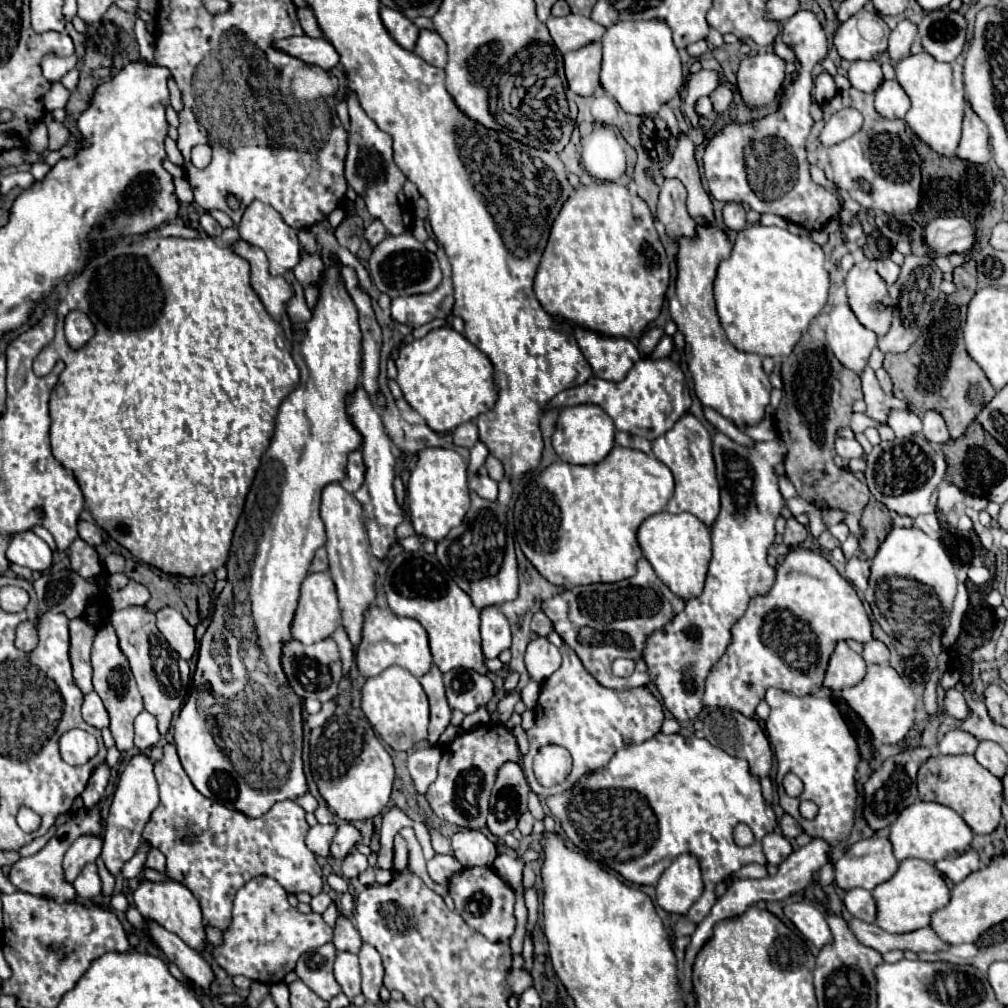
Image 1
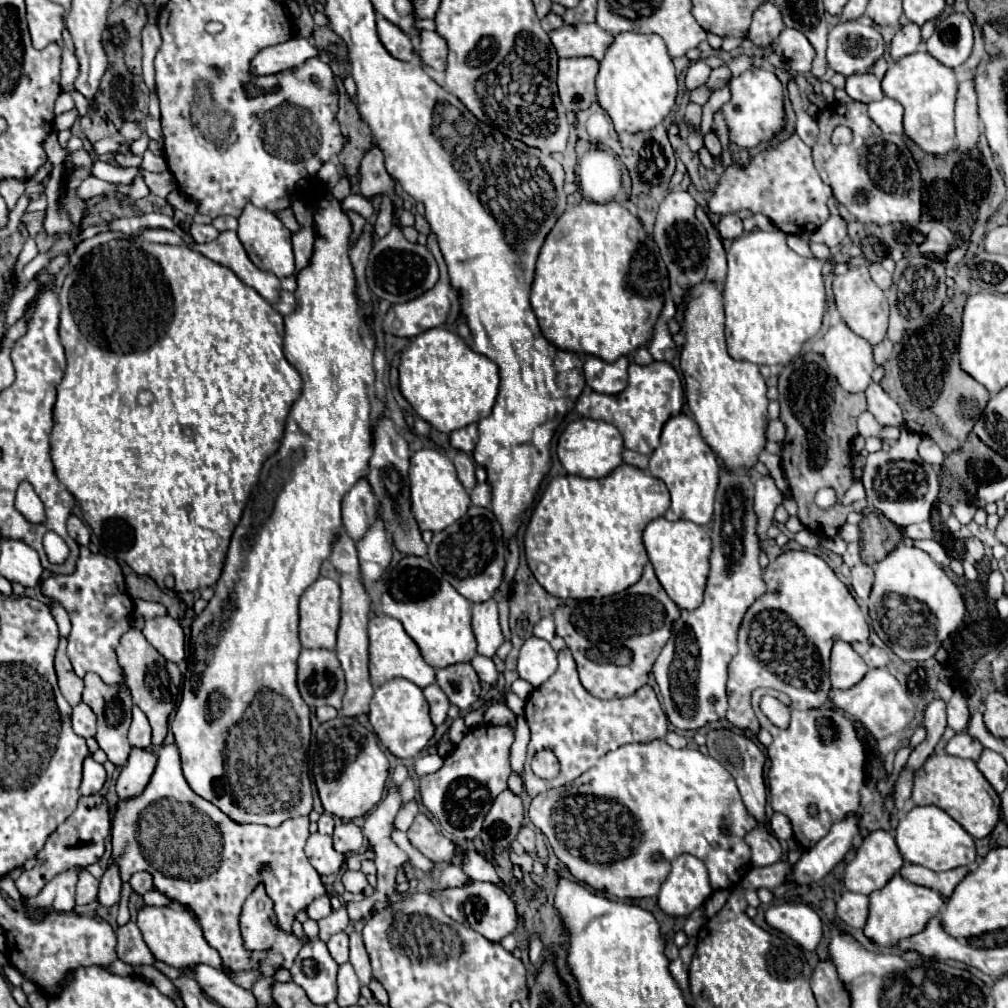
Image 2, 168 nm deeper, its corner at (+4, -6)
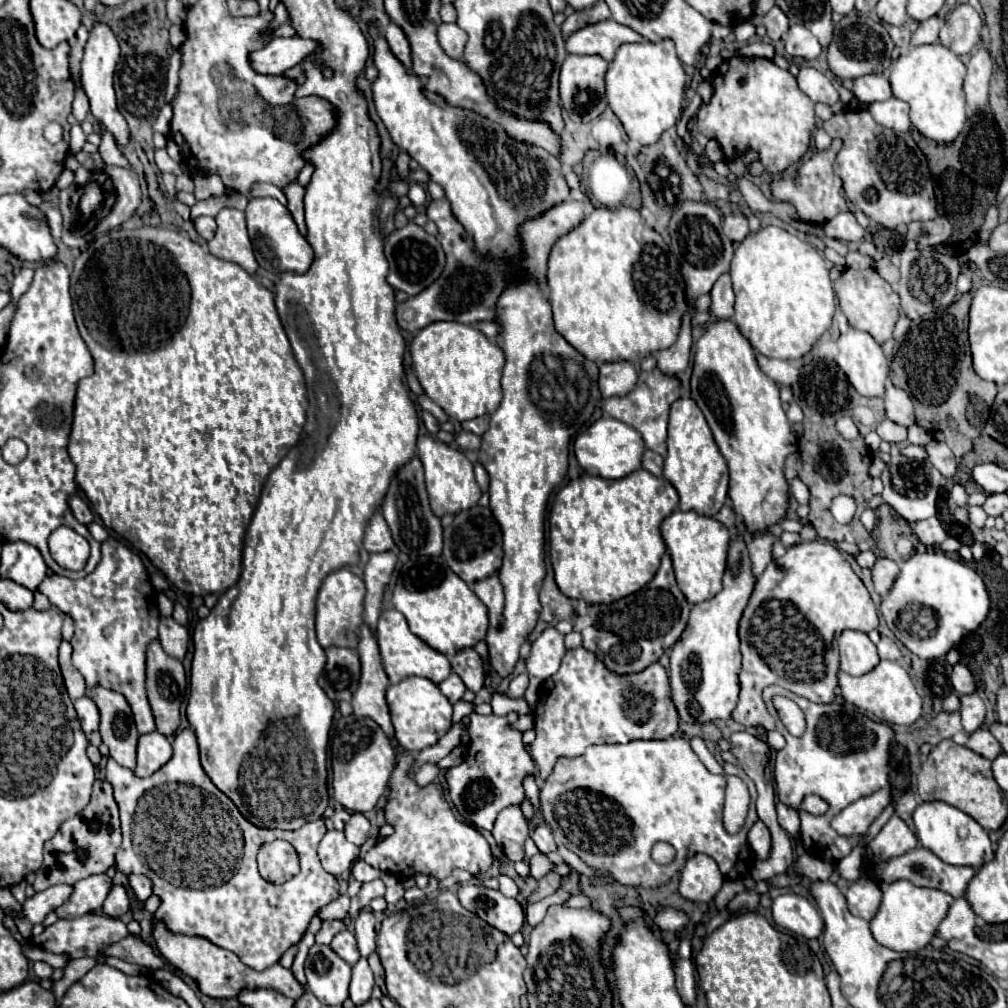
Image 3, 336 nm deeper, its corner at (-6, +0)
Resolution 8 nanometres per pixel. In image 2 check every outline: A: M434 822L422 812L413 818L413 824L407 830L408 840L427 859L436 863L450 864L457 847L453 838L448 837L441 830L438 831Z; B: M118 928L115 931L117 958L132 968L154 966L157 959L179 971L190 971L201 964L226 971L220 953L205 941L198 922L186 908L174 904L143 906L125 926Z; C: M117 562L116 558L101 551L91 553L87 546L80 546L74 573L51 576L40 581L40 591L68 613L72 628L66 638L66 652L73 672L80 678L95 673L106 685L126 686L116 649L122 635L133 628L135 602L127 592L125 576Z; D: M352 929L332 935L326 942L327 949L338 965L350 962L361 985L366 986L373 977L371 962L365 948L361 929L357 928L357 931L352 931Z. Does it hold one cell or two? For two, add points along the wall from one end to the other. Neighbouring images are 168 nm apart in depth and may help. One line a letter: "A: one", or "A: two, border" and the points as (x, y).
A: one
B: two, border (134, 918), (142, 940), (155, 959)
C: one
D: two, border (348, 931), (348, 946), (349, 961)

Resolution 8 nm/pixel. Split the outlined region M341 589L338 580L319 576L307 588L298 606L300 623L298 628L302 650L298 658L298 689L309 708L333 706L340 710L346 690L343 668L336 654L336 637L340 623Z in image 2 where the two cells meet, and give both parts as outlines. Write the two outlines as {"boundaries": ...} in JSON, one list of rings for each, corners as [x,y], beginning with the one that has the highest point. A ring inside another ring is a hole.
{"boundaries":[[[[319,576],[304,591],[298,606],[298,633],[302,648],[336,650],[340,597],[338,580],[324,576]]],[[[302,648],[297,678],[301,698],[309,708],[332,705],[340,710],[346,682],[336,650]]]]}

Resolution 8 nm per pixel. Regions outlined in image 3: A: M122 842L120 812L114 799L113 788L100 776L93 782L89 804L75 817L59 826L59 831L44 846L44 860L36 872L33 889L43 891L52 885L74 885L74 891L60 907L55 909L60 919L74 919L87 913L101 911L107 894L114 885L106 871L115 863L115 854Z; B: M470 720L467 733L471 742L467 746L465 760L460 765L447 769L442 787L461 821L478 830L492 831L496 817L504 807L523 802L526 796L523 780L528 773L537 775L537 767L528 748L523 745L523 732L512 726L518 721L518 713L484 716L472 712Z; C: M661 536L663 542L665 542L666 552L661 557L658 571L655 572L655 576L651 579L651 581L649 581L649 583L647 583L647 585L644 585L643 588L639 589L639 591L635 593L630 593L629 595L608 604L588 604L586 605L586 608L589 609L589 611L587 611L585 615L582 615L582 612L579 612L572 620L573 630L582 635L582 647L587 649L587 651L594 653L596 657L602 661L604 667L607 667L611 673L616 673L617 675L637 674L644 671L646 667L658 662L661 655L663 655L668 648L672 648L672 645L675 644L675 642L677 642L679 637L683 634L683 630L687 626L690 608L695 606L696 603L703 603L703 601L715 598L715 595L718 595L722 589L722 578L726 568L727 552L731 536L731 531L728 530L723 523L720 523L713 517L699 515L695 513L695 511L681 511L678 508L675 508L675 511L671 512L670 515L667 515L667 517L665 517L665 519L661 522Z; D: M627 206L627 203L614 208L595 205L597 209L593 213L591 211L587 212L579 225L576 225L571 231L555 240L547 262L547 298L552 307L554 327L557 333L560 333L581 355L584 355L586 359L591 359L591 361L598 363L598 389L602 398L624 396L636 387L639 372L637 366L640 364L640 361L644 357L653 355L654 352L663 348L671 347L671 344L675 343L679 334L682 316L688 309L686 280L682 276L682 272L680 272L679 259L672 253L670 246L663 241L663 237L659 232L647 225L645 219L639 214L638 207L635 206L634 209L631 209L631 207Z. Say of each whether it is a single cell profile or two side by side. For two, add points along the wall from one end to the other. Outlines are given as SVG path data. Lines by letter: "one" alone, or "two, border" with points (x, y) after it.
A: two, border (105, 873), (89, 874), (73, 884)
B: one
C: two, border (667, 551), (678, 588), (691, 606)
D: two, border (598, 364), (612, 360), (629, 360), (637, 365)

